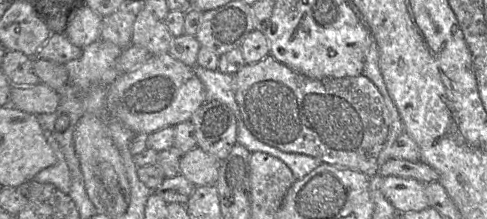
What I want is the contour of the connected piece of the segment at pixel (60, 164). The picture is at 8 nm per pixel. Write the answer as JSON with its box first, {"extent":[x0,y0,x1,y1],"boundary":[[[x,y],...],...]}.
{"extent":[33,130,71,194],"boundary":[[[44,130],[44,135],[56,156],[56,163],[37,173],[33,180],[40,183],[51,183],[63,193],[69,194],[71,177],[65,156],[53,134],[48,130]]]}

